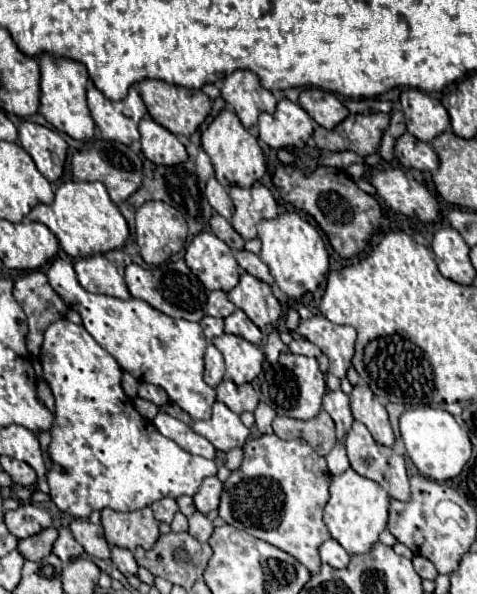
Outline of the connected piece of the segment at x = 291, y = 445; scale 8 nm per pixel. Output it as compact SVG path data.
M260 435L260 437L246 441L242 465L236 471L232 471L230 477L224 481L218 511L220 511L220 517L228 525L232 525L240 531L246 531L262 541L272 543L274 547L286 551L296 561L306 565L306 569L310 569L310 573L318 573L318 569L322 565L320 557L318 557L318 547L322 541L326 541L330 537L330 533L322 521L324 505L330 497L328 483L330 483L330 471L328 471L326 459L322 455L314 453L314 449L306 441L302 441L302 439L284 441L276 435Z

